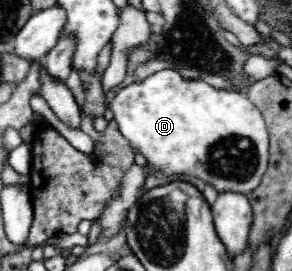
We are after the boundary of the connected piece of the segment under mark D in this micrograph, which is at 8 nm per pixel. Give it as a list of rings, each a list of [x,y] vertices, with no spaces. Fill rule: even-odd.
[[[161,70],[143,82],[121,88],[111,102],[111,110],[121,134],[131,142],[135,152],[141,152],[147,158],[147,164],[157,176],[191,174],[213,184],[217,192],[231,190],[249,194],[259,186],[261,176],[267,170],[267,128],[261,112],[243,92],[217,90],[203,80],[185,80],[175,70]]]

